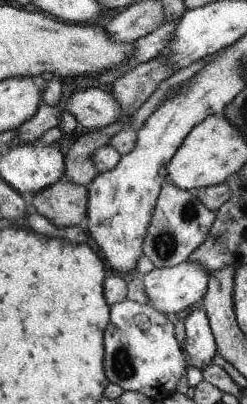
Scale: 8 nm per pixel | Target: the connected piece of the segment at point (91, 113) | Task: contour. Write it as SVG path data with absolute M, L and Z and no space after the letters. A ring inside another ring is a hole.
M98 85L81 86L67 98L65 110L75 116L81 126L100 129L124 117L117 99Z

